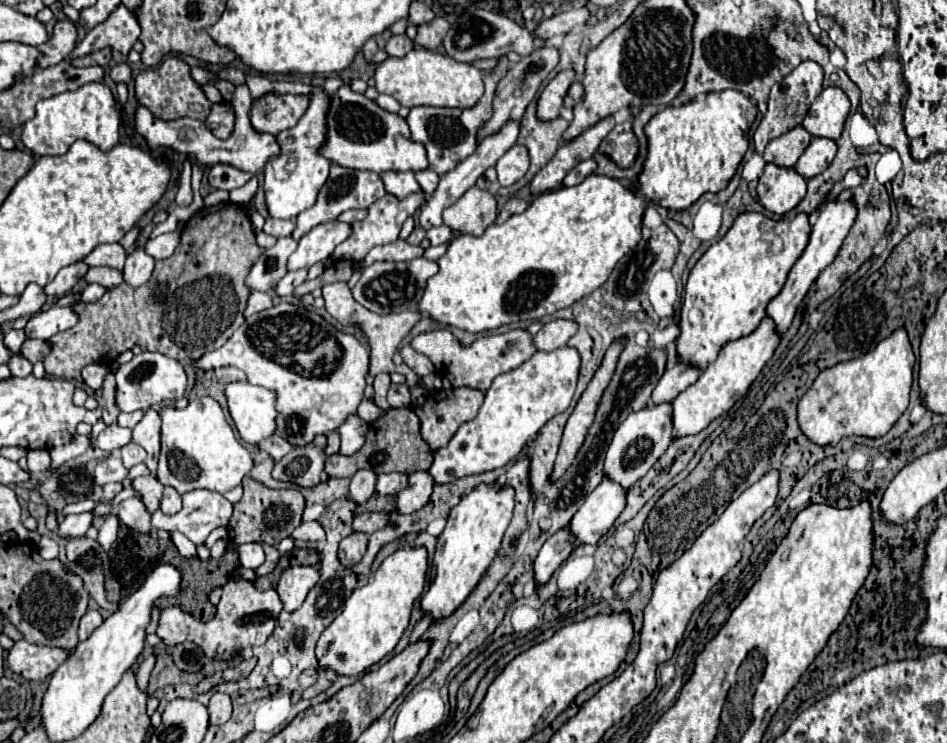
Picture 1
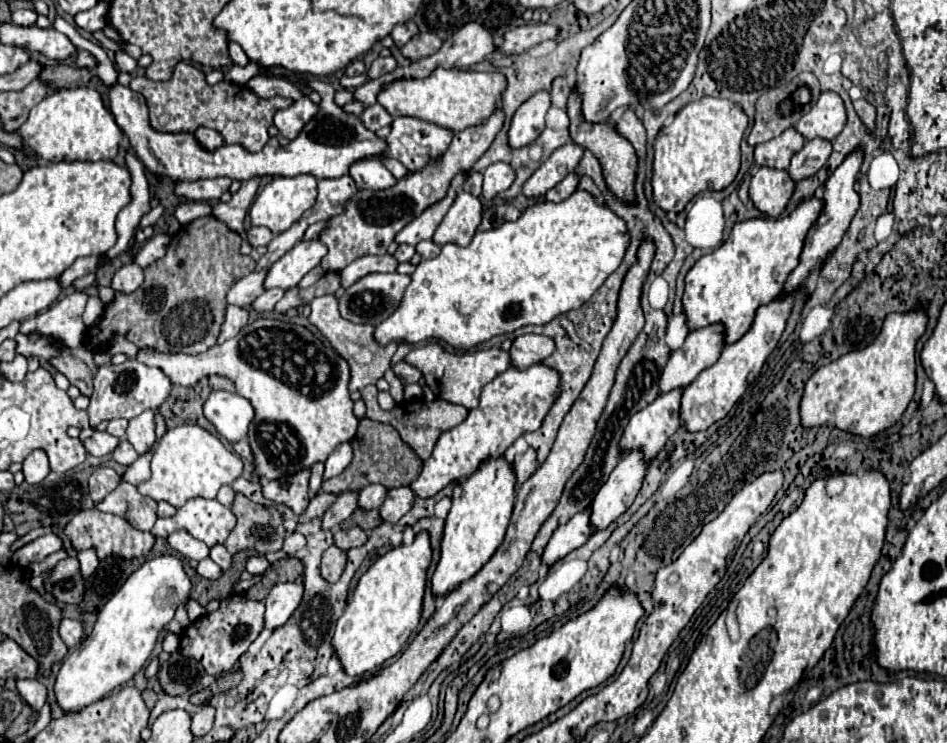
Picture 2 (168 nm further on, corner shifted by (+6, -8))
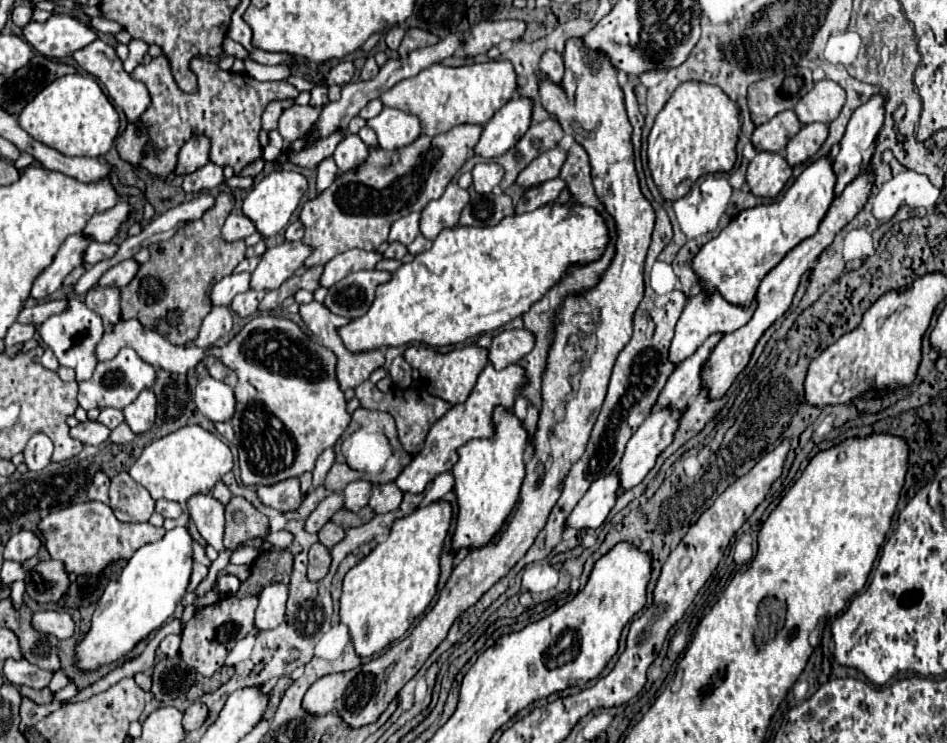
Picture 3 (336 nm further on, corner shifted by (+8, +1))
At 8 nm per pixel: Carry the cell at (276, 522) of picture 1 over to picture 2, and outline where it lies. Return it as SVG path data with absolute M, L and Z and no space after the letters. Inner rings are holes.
M237 494L231 510L237 516L237 524L225 542L229 554L239 550L255 550L259 554L281 550L285 528L275 508L259 506L243 494Z

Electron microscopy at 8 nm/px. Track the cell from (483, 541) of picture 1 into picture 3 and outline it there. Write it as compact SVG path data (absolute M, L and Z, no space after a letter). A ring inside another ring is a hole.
M497 407L493 423L497 429L495 435L463 445L459 449L459 461L453 467L457 495L457 525L451 539L453 551L471 551L489 545L513 511L525 479L523 455L527 449L527 433L521 421L511 411Z

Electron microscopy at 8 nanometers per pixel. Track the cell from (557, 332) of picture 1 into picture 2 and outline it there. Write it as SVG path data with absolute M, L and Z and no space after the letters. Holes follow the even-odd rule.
M527 334L513 340L509 348L511 366L517 370L525 370L537 362L543 362L555 350L555 342L549 336Z

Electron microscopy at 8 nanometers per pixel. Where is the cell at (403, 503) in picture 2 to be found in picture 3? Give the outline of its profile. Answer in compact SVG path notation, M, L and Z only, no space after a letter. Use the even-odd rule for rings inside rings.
M395 483L375 485L369 499L369 507L375 513L389 513L401 505L401 499L403 499L403 491Z

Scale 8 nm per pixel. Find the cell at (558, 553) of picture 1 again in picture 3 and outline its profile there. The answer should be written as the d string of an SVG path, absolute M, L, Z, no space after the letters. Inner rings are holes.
M611 473L607 477L597 479L589 487L589 491L565 519L565 527L575 531L601 527L615 501L617 501L617 477L613 477Z

